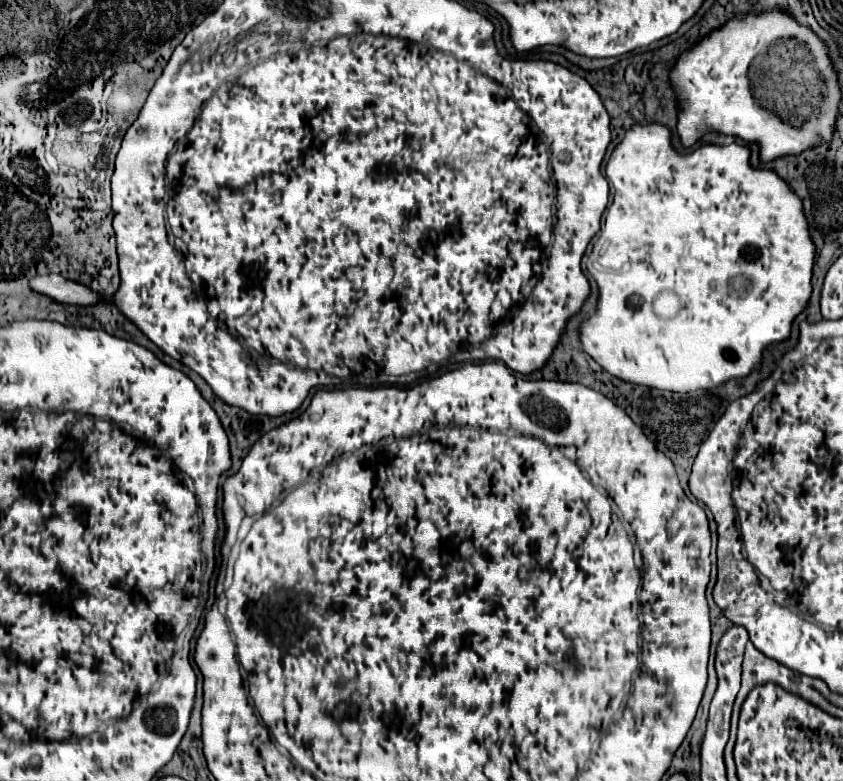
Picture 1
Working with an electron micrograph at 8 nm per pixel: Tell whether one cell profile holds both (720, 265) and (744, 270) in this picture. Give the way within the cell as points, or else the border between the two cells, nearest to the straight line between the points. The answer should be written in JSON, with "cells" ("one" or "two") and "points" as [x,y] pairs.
{"cells":"one","points":[[732,270]]}

